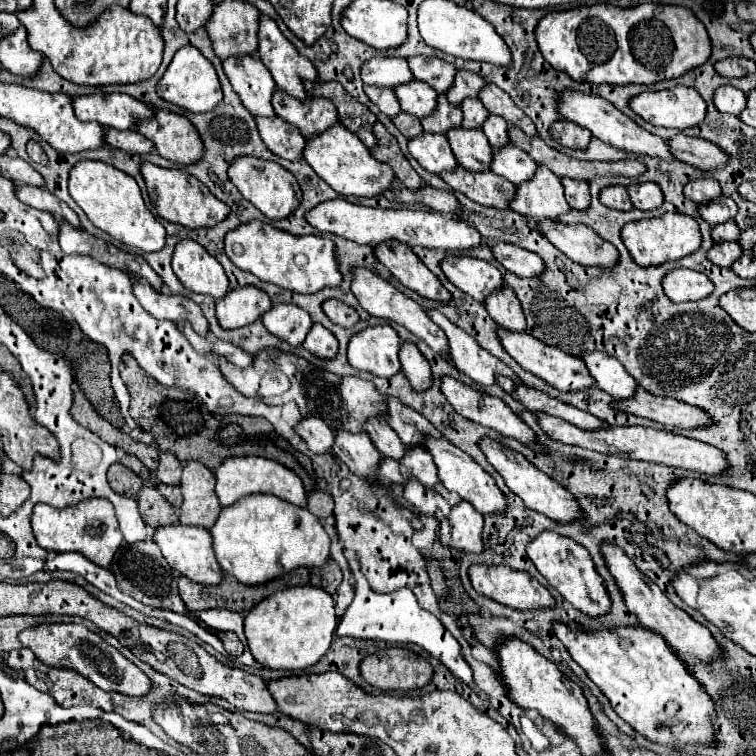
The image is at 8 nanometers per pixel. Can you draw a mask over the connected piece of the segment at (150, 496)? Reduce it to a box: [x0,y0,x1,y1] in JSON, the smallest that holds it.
[138,486,178,528]

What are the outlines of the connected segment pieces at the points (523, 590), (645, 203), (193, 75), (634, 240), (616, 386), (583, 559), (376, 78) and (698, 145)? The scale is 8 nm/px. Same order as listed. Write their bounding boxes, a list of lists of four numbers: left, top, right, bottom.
[[470,566,556,612],[628,182,664,210],[158,46,224,112],[622,212,702,266],[582,352,638,400],[526,532,612,618],[362,58,414,88],[668,134,728,172]]

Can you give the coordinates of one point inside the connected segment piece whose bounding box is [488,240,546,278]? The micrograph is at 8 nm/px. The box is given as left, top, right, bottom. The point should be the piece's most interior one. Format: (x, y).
(523, 263)

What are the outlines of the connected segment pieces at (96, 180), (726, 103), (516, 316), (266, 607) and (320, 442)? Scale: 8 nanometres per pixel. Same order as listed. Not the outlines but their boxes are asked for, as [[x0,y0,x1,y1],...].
[[68,160,166,252],[714,86,746,116],[484,288,526,332],[244,586,336,670],[296,418,334,454]]

